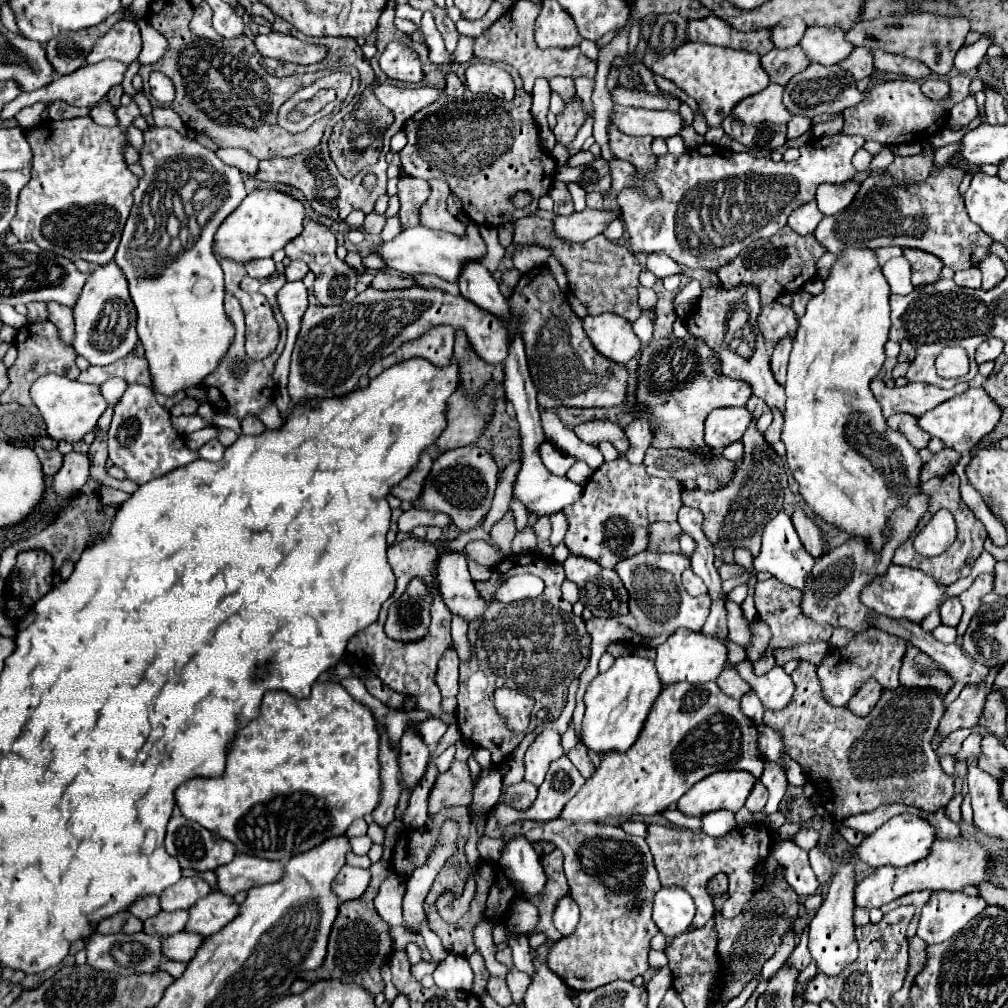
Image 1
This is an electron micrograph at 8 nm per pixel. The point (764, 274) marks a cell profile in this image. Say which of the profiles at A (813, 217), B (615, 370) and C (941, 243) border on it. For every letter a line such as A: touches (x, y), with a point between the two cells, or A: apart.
A: touches (797, 232)
B: apart
C: touches (820, 241)

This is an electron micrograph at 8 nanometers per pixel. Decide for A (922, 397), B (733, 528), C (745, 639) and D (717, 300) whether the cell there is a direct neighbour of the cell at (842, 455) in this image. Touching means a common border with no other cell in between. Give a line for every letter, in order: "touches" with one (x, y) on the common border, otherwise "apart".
A: touches (876, 399)
B: touches (786, 465)
C: apart
D: touches (784, 398)

